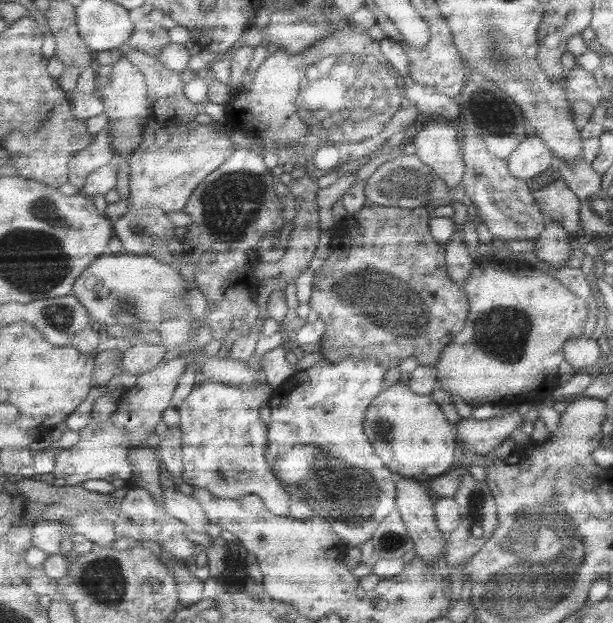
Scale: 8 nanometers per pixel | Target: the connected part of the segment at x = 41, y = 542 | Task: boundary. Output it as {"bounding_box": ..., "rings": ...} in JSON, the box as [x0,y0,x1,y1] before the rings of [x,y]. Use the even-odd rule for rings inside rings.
{"bounding_box":[34,521,74,555],"rings":[[[40,521],[34,525],[34,547],[44,555],[62,555],[62,541],[74,537],[72,523],[66,521]]]}

